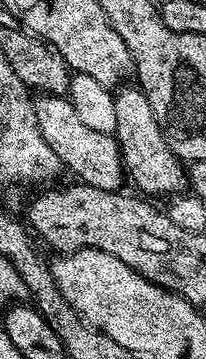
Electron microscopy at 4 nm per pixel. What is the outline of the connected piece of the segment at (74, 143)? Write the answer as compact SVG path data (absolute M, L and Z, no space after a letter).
M38 96L33 102L33 110L47 147L55 151L62 166L66 170L70 169L80 184L99 187L103 191L118 191L124 186L121 184L126 184L127 174L124 165L121 164L121 149L117 146L116 136L112 133L94 131L92 127L84 125L79 120L77 112L73 110L68 96Z

